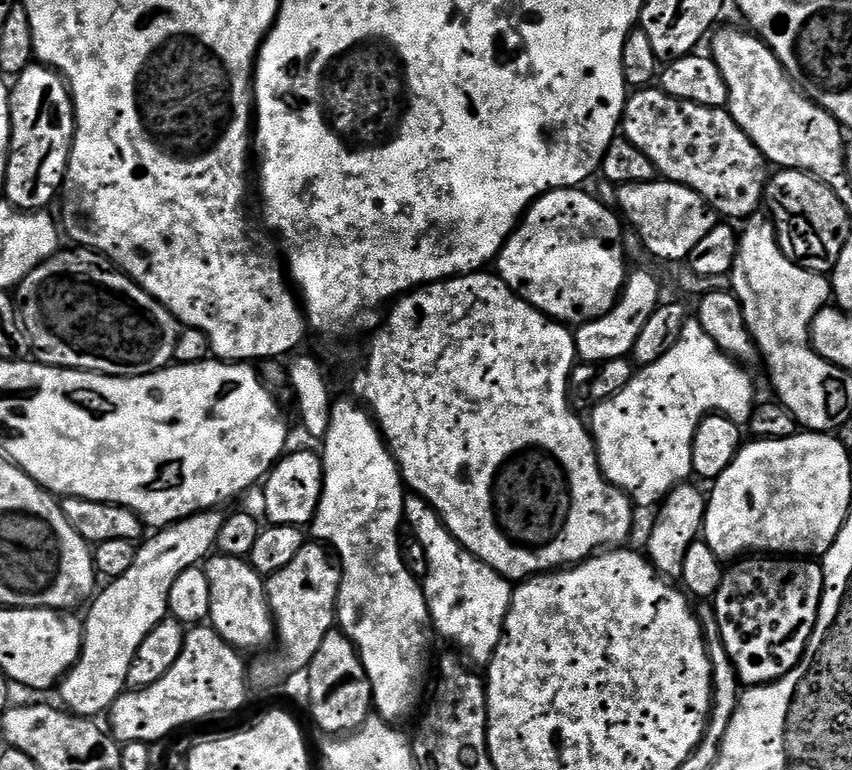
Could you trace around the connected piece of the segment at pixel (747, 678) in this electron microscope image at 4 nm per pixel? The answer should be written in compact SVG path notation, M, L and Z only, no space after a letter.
M740 558L725 571L714 607L720 640L741 685L773 684L798 666L814 634L823 593L824 565L812 558Z

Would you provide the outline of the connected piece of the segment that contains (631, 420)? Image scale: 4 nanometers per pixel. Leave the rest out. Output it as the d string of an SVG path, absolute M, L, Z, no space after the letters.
M689 318L678 334L678 342L658 358L658 362L645 364L633 375L631 385L614 398L595 405L591 409L590 431L596 442L598 466L604 471L604 478L613 489L625 492L629 501L640 508L655 509L673 488L685 483L693 475L692 447L694 434L707 416L719 414L730 418L736 424L747 425L752 410L758 403L756 388L747 367L739 360L733 360L702 330L700 321Z

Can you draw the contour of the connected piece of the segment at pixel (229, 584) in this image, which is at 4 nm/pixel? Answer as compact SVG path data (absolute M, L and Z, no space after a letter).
M213 554L203 565L210 582L210 626L230 647L249 654L255 648L264 648L273 643L276 625L272 619L272 608L268 604L265 577L253 570L243 556Z

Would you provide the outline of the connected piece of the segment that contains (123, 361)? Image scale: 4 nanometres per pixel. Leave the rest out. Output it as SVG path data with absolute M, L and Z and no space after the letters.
M77 247L76 252L67 252L61 250L56 255L43 260L32 273L30 273L22 283L18 285L14 292L14 299L18 305L20 322L28 333L28 343L33 349L40 351L39 359L43 363L52 365L53 368L76 368L80 372L101 372L103 376L145 376L151 372L157 372L163 368L169 367L174 360L174 346L176 345L176 333L178 331L178 321L176 317L170 315L166 306L162 306L142 286L138 286L127 276L125 272L120 271L112 261L100 255L95 250Z

